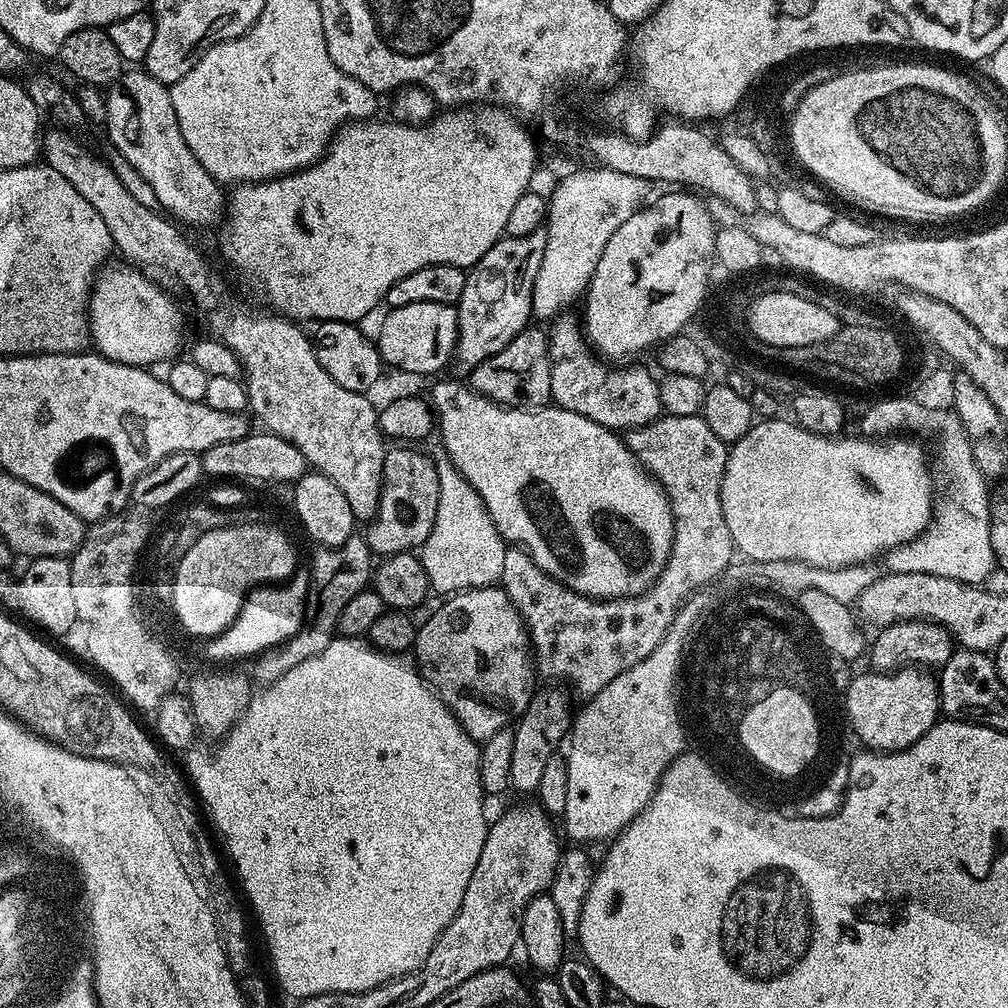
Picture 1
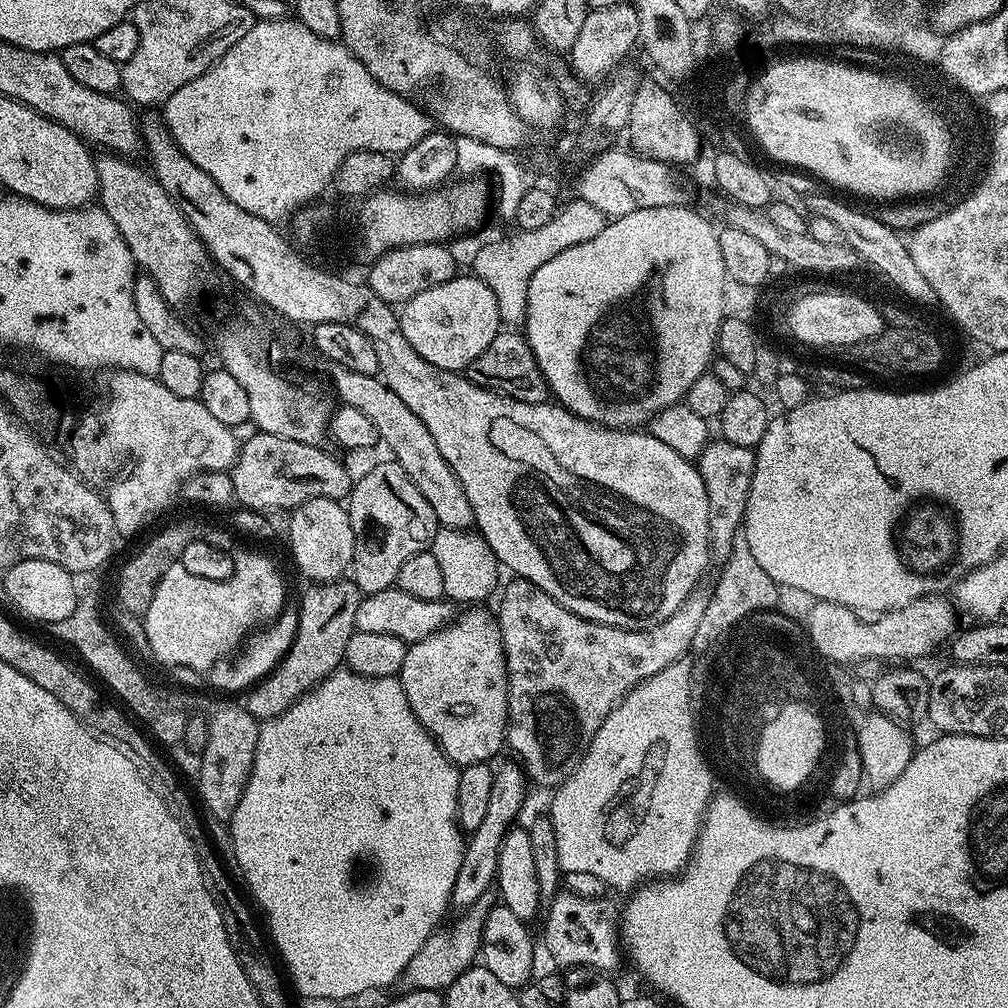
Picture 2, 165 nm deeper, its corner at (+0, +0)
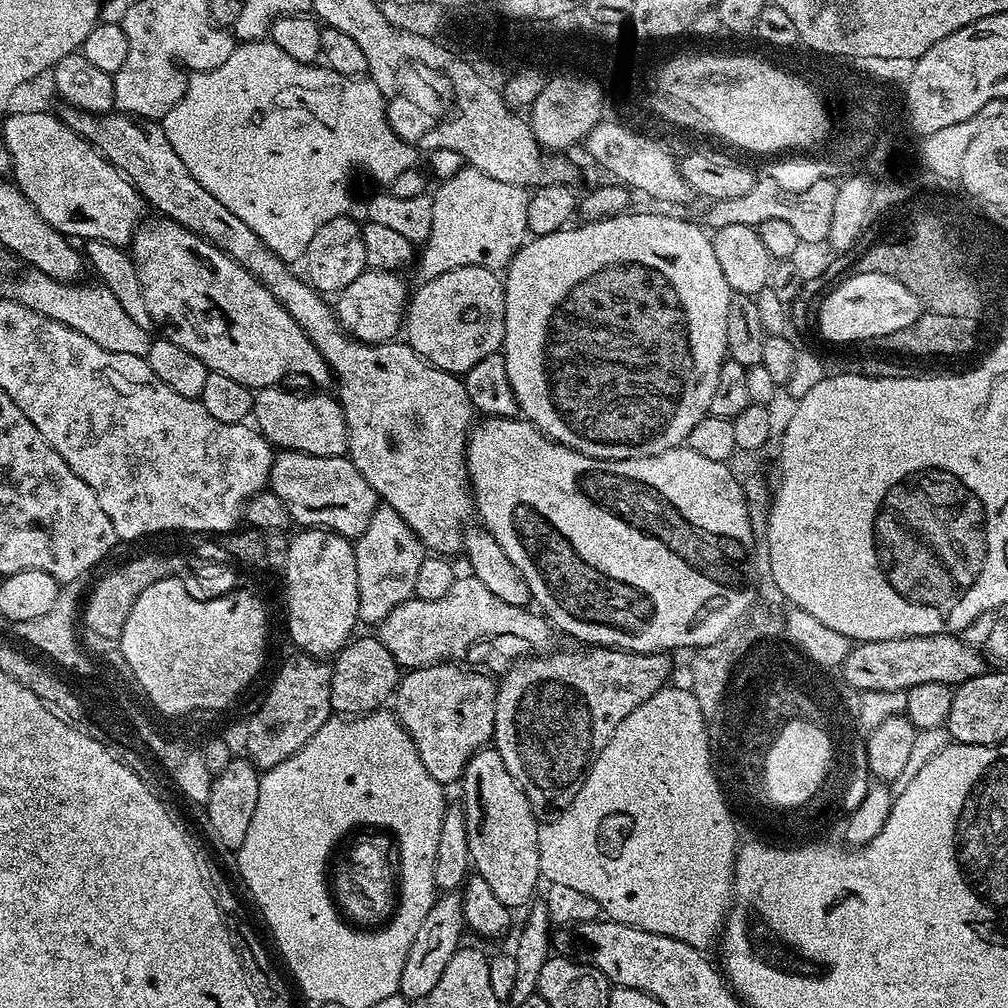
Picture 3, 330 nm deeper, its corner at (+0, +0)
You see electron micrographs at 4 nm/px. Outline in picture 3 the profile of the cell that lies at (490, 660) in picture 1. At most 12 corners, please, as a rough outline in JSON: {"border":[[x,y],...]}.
{"border":[[456,662],[401,675],[394,711],[457,783],[492,740],[497,685]]}

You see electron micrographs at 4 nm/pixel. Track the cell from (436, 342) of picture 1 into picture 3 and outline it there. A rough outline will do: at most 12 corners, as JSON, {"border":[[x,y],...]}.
{"border":[[472,265],[419,285],[406,343],[463,374],[503,349],[503,279]]}

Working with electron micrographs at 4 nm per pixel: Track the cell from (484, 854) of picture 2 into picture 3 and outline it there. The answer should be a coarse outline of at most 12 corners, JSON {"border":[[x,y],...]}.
{"border":[[459,891],[422,921],[399,995],[427,1001],[466,933]]}

